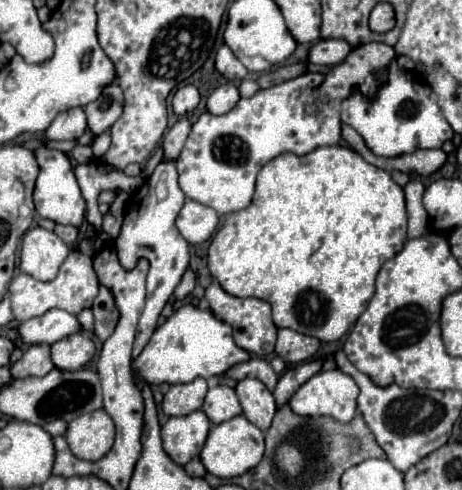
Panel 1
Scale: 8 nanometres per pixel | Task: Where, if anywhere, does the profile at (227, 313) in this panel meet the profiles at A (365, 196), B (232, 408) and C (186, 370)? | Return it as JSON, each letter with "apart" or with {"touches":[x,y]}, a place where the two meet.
{"A":{"touches":[247,297]},"B":"apart","C":{"touches":[231,331]}}

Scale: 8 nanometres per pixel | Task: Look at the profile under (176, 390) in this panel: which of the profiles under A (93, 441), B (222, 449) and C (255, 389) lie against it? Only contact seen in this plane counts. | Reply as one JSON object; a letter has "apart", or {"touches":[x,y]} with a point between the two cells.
{"A":"apart","B":"apart","C":"apart"}

